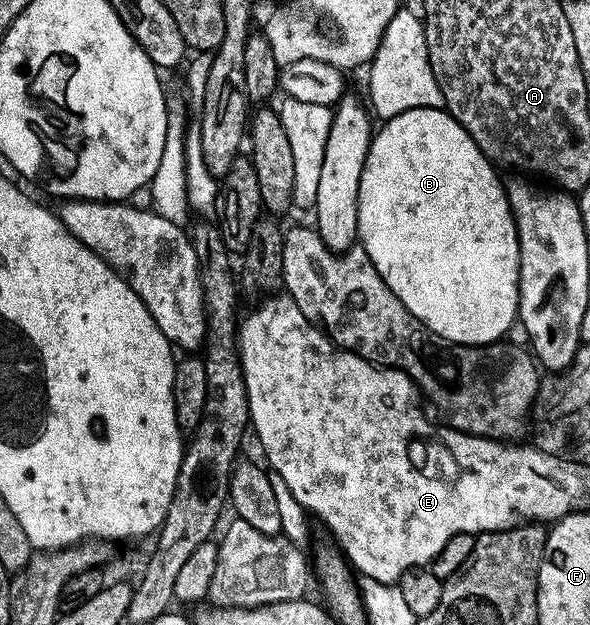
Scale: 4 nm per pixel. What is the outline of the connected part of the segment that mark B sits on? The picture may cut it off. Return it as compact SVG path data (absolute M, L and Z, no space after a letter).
M419 108L407 110L397 117L386 119L373 133L367 158L363 162L363 174L359 178L359 198L357 199L357 234L360 247L371 258L375 270L387 282L387 286L437 336L442 336L451 344L495 344L518 319L517 299L519 298L519 238L513 211L509 205L509 193L506 185L497 177L498 169L492 160L486 158L483 150L463 130L463 126L442 108Z

